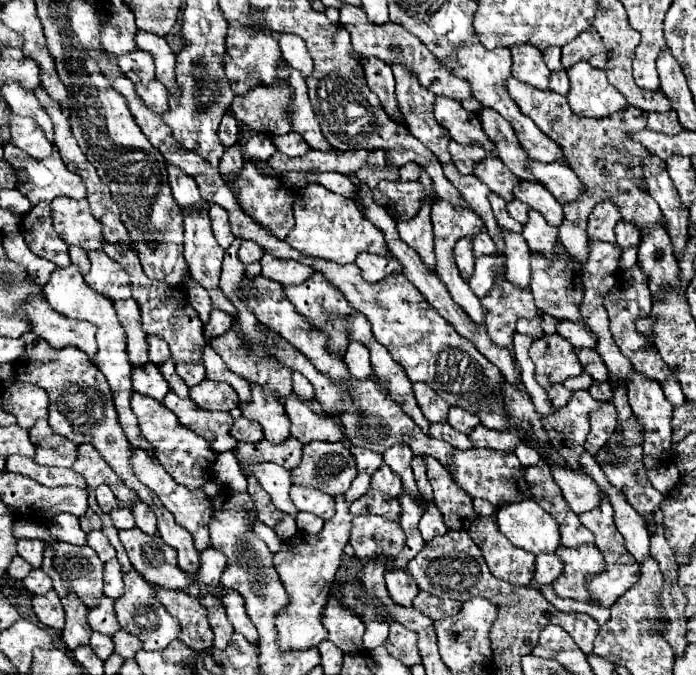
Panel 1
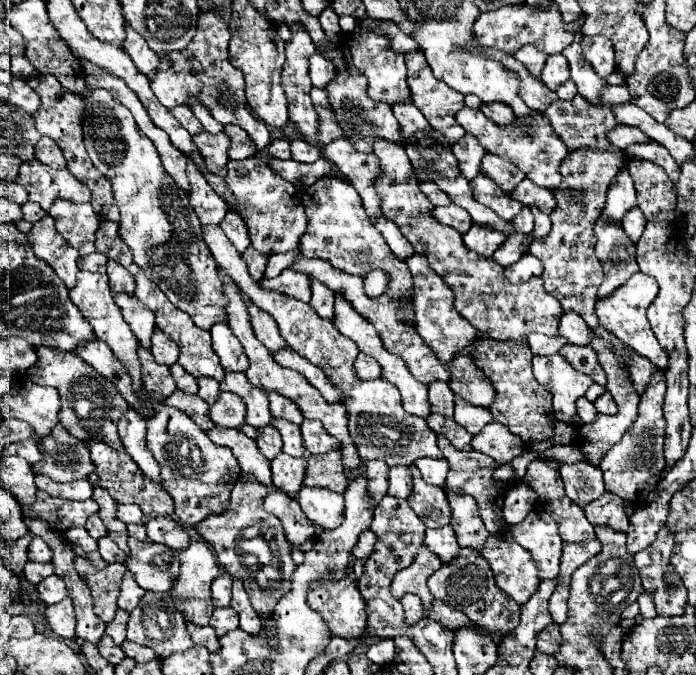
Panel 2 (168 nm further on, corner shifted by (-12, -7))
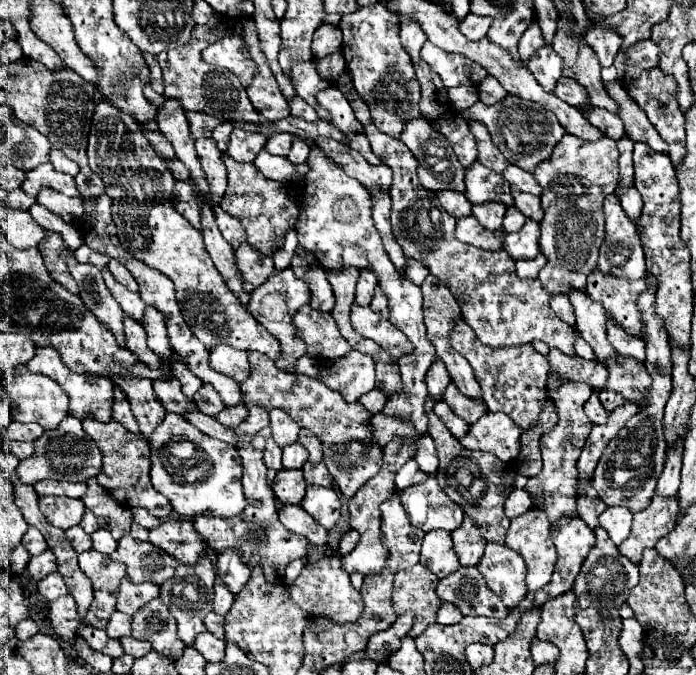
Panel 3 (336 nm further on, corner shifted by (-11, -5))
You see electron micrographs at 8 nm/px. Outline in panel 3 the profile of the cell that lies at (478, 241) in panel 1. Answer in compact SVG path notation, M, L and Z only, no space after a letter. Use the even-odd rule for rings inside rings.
M527 219L523 229L505 235L505 251L517 259L533 259L541 253L539 249L539 223Z

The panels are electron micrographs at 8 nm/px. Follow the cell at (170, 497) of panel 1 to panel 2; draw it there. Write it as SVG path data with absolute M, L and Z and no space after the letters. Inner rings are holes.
M130 409L118 423L118 433L122 439L122 445L126 453L134 459L134 463L140 467L140 471L156 485L162 485L160 479L160 465L156 463L154 455L148 451L146 445L146 419L136 415L134 409Z

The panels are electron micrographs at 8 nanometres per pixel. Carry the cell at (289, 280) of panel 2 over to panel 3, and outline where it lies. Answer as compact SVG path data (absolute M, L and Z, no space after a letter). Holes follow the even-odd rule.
M283 269L279 273L273 273L273 277L269 277L259 289L255 289L251 293L251 301L249 301L251 315L281 343L281 355L275 361L277 369L281 369L281 371L287 371L287 373L293 371L295 373L297 359L301 359L303 355L309 355L303 339L297 337L297 329L295 329L295 325L291 321L293 315L295 315L295 311L301 309L307 303L309 303L307 283L303 283L301 279L297 279L291 269Z

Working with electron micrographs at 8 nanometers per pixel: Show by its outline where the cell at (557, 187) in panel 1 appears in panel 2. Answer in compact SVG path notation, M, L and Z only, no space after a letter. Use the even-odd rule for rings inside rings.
M464 107L460 113L456 113L456 121L464 127L466 133L472 133L488 153L494 153L502 159L508 159L518 169L522 169L526 173L526 177L532 179L536 185L552 189L552 191L562 187L560 163L566 159L568 149L564 147L564 143L560 143L558 135L554 135L552 127L548 125L548 119L542 117L540 111L532 111L530 119L516 119L514 135L512 135L510 127L506 127L506 129L498 127L490 119L486 119L482 115L482 111L474 111L468 107Z

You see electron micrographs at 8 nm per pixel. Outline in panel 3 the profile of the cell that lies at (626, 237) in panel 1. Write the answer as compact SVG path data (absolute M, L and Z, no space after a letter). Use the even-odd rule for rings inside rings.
M631 187L631 189L627 189L627 193L623 193L623 197L619 197L619 199L621 199L621 205L623 205L627 217L629 217L631 221L637 221L639 215L641 215L641 209L643 209L643 199L639 197L639 191L637 191L635 187Z

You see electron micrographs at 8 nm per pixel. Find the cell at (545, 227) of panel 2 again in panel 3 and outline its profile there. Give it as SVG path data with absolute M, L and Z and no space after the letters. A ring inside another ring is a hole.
M511 189L513 193L513 201L515 201L515 207L529 219L533 221L541 221L543 219L543 209L541 209L541 199L531 195L531 193L523 193L519 189Z

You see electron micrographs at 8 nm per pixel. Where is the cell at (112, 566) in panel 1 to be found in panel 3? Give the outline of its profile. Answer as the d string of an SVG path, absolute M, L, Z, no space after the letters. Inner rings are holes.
M127 577L123 579L117 595L117 611L135 615L143 605L147 605L151 599L159 597L159 589L155 583L131 583Z

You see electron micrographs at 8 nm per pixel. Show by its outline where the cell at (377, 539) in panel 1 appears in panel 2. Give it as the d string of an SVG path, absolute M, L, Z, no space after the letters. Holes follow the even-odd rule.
M366 529L366 531L360 535L356 547L352 549L352 555L358 557L358 559L368 559L368 555L372 555L374 547L376 547L376 533L370 531L370 529Z

